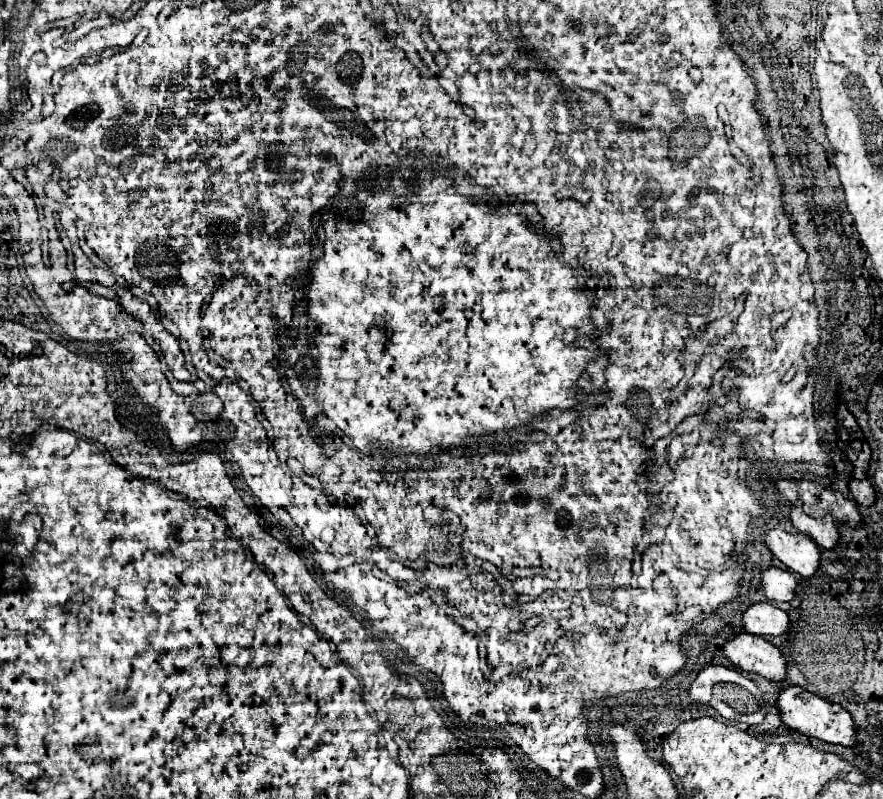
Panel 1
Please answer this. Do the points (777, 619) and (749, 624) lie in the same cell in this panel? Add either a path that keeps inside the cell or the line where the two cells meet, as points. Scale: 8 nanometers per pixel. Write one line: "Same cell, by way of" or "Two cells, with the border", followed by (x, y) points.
Same cell, by way of (763, 623)

